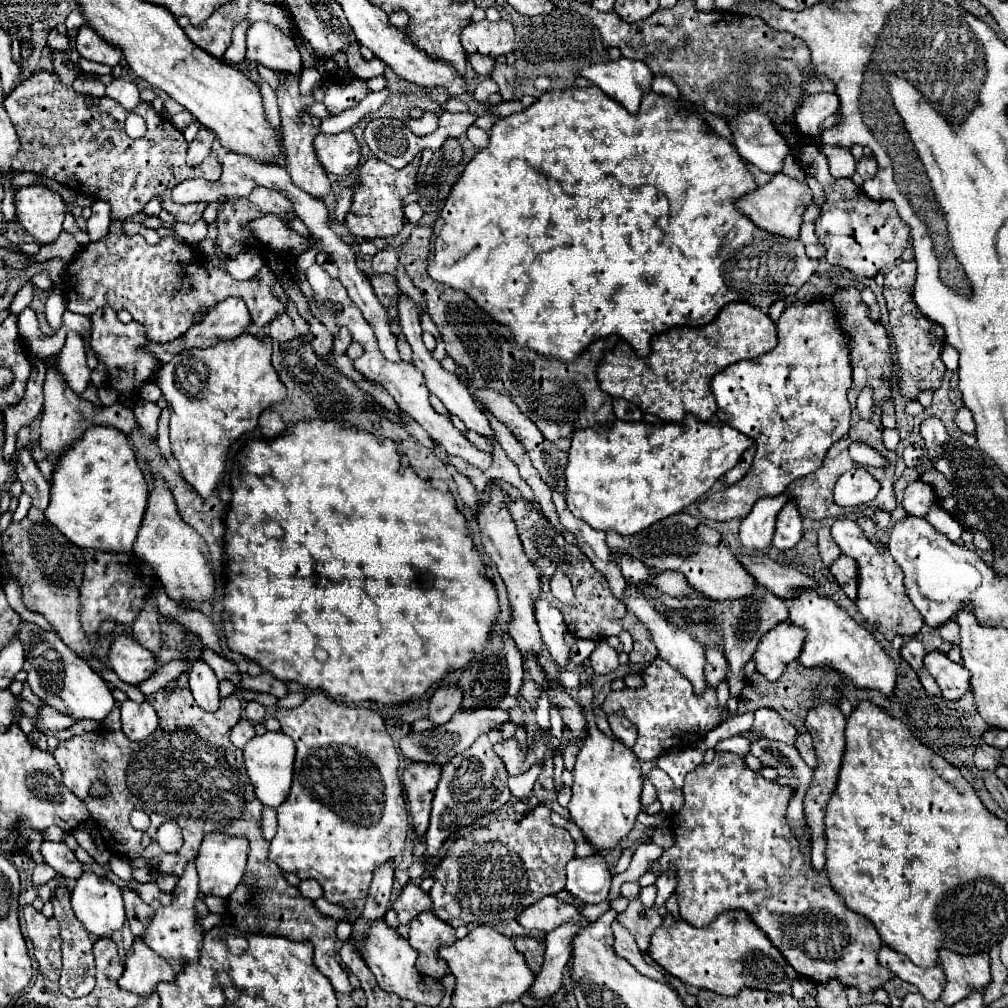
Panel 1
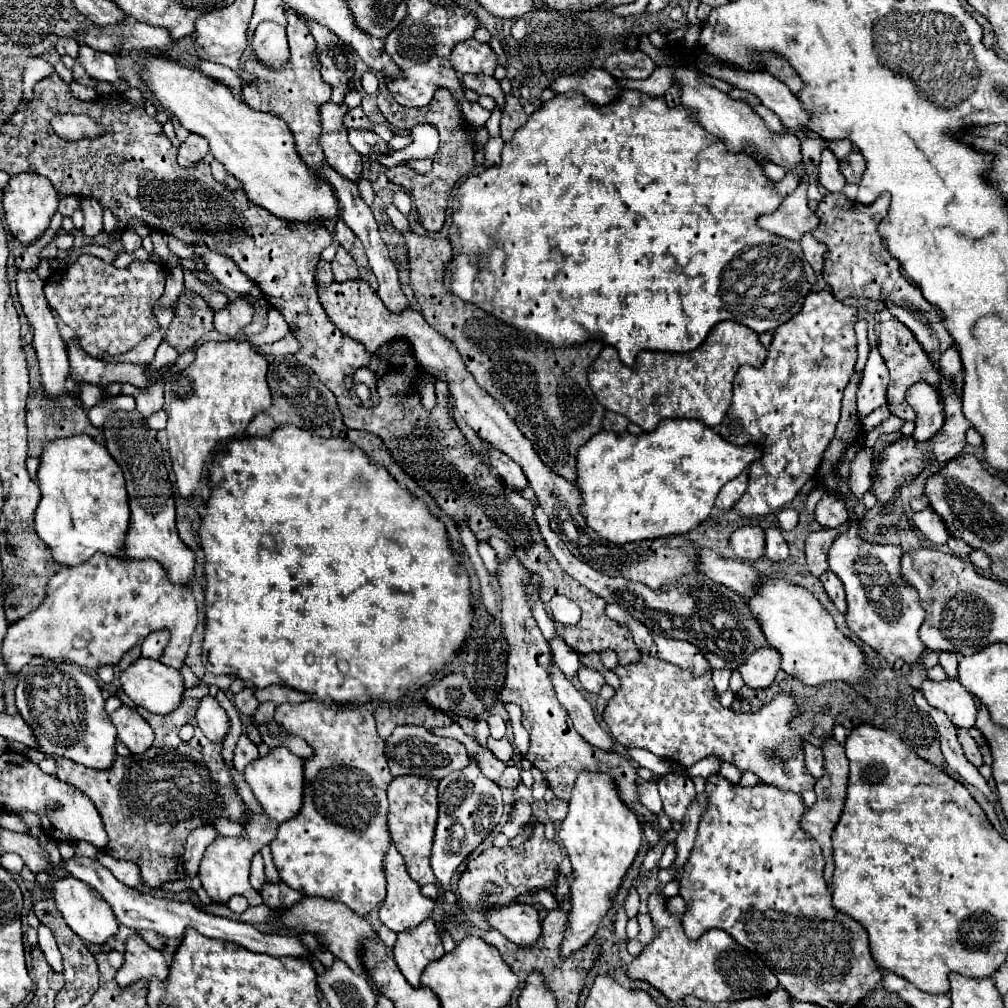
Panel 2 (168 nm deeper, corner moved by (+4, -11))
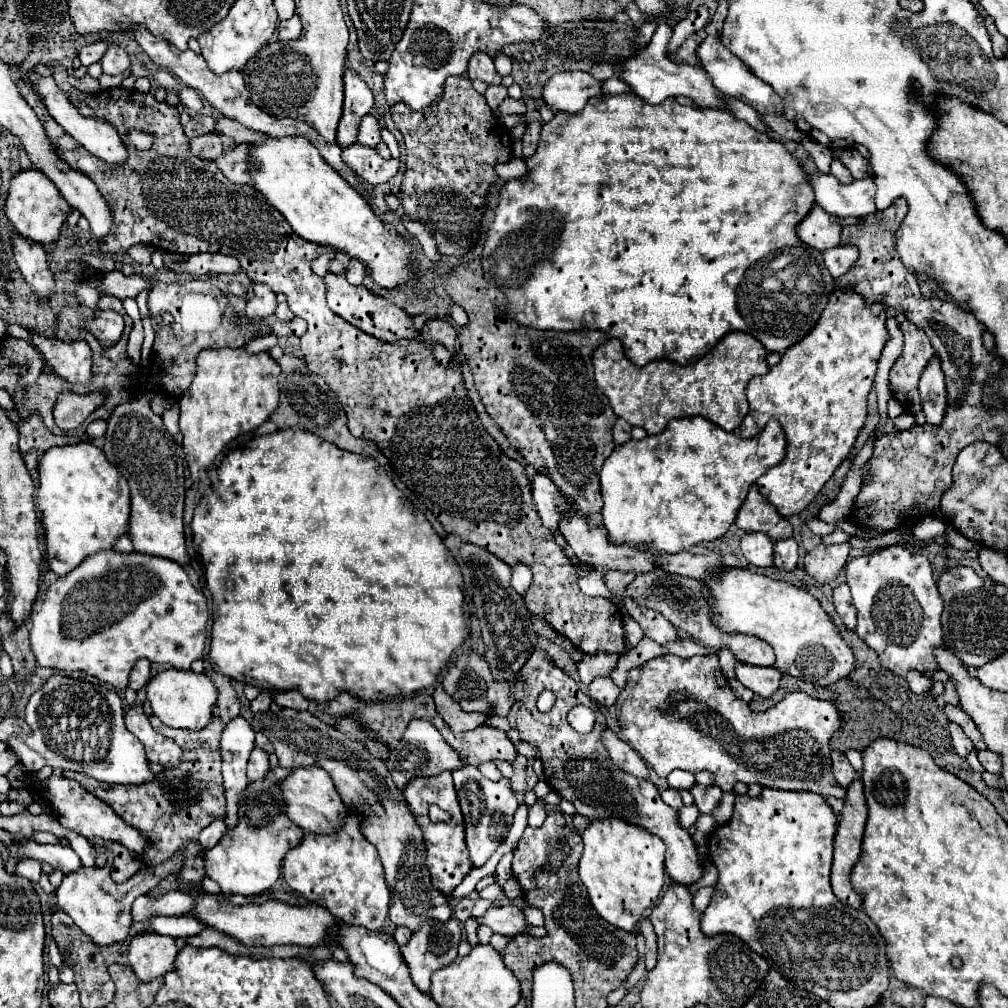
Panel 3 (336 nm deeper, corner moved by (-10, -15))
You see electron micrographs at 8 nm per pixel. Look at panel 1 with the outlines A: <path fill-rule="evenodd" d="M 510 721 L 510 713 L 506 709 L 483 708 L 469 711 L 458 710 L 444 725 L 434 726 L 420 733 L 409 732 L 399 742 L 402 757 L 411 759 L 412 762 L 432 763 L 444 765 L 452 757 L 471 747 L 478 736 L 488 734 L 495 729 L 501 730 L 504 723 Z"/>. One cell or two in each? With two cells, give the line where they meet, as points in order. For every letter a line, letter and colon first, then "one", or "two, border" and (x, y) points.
A: one

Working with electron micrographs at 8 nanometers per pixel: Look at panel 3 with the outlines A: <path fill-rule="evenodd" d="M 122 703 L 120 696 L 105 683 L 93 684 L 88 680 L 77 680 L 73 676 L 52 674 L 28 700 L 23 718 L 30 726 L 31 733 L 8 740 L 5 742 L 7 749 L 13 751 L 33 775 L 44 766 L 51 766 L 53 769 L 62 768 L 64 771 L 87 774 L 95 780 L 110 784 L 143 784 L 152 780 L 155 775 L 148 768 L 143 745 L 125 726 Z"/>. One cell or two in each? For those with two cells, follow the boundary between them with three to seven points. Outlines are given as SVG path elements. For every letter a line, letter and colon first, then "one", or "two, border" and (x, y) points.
A: one

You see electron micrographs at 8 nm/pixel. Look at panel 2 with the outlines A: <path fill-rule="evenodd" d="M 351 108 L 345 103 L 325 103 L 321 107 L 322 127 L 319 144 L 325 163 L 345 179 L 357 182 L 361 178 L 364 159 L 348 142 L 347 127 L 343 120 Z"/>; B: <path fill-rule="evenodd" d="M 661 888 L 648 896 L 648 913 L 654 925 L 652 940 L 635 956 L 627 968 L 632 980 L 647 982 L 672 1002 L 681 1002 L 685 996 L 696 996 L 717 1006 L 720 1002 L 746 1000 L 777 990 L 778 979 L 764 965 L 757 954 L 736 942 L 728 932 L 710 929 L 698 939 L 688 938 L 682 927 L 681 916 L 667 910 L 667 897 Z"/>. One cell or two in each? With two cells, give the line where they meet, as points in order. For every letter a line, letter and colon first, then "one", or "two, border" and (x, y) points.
A: one
B: one

